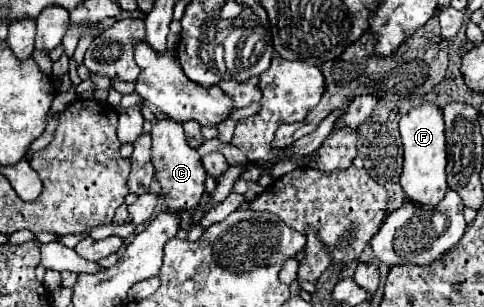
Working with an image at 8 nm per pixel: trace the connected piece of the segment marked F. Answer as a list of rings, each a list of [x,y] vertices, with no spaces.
[[[429,101],[419,103],[409,113],[399,119],[399,131],[403,139],[403,173],[401,187],[405,191],[405,199],[415,203],[437,205],[447,191],[447,149],[445,149],[445,121],[441,107],[435,107]]]

